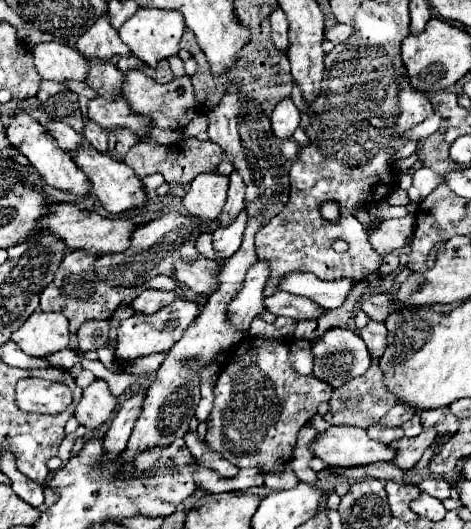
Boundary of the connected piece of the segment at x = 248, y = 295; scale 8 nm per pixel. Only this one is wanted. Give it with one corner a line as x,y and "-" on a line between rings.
258,260
248,272
246,280
242,284
242,290
238,292
234,304
230,304
228,312
232,316
232,324
240,328
242,332
248,330
248,324
252,322
254,316
264,314
264,286
270,278
270,266
268,260

